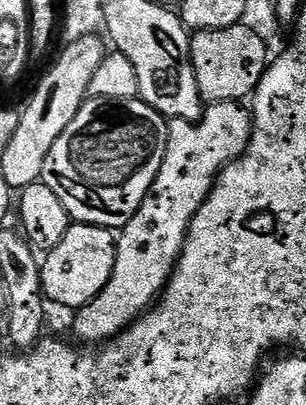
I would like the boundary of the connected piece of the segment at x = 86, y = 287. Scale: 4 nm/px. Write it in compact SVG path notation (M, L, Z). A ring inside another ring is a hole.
M75 222L65 232L61 244L57 248L46 251L41 262L39 275L43 281L43 297L48 303L56 302L59 306L64 306L68 312L74 312L88 306L95 297L109 284L109 276L113 276L113 264L117 260L117 234L114 230L107 230L103 226L90 226L84 222Z

